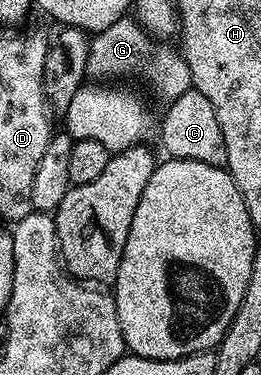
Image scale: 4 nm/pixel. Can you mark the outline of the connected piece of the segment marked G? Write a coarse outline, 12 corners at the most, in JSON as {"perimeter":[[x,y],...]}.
{"perimeter":[[122,17],[88,44],[88,75],[141,75],[164,101],[193,88],[179,50]]}

